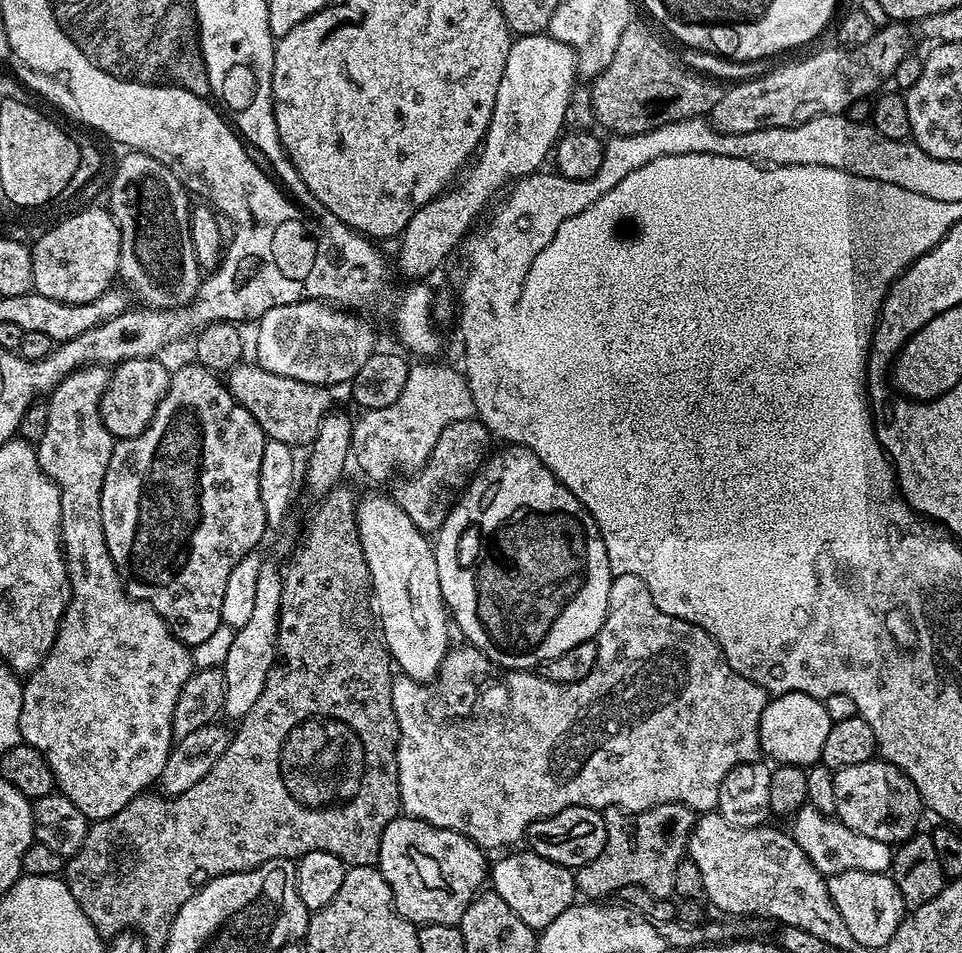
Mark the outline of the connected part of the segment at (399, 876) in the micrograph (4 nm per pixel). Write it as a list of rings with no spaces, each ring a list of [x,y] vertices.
[[[401,814],[396,817],[395,820],[390,822],[390,826],[386,826],[386,830],[382,834],[382,842],[380,843],[380,862],[379,869],[380,873],[386,878],[386,882],[390,886],[392,891],[392,901],[396,904],[396,910],[400,913],[404,919],[415,924],[417,926],[423,926],[425,924],[454,924],[459,925],[462,914],[470,906],[473,896],[477,895],[481,891],[482,885],[486,880],[486,864],[484,868],[484,856],[486,856],[485,849],[481,848],[480,845],[475,844],[469,836],[463,836],[458,834],[454,830],[446,830],[445,828],[439,828],[433,824],[427,824],[421,820],[414,819],[413,816],[407,814]]]

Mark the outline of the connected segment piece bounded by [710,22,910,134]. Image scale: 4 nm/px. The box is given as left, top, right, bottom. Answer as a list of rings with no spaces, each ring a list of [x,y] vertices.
[[[896,22],[887,26],[889,28],[881,27],[877,30],[870,42],[857,48],[828,48],[797,64],[784,64],[757,80],[729,87],[722,94],[718,106],[714,106],[710,113],[712,127],[726,134],[744,134],[763,128],[789,128],[815,116],[847,113],[850,102],[871,97],[881,87],[879,84],[883,80],[891,81],[892,71],[898,62],[909,55],[908,36],[900,29],[903,27]]]

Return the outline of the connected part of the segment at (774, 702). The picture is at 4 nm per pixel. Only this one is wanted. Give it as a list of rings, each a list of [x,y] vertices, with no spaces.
[[[801,692],[772,696],[760,719],[760,750],[777,765],[811,766],[820,763],[826,734],[830,734],[832,719],[826,714],[823,699]]]

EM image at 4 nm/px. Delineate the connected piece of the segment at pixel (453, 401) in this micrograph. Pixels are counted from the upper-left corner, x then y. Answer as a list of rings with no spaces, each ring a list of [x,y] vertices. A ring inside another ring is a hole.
[[[418,362],[411,365],[402,390],[401,397],[390,406],[365,409],[355,419],[352,427],[351,457],[354,464],[370,478],[374,480],[386,479],[393,470],[406,470],[405,472],[416,472],[424,467],[430,454],[433,452],[438,435],[442,430],[454,421],[470,420],[476,416],[474,398],[470,392],[467,377],[459,369],[436,364],[440,362]]]

